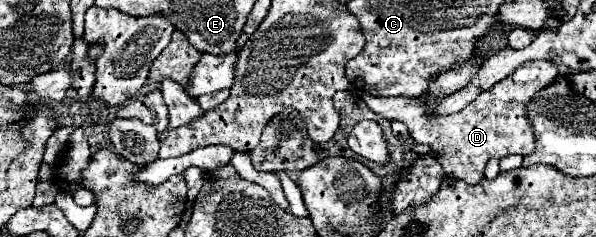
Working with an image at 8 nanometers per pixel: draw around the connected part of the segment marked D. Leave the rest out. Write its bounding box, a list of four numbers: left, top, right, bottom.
[363,61,559,185]

